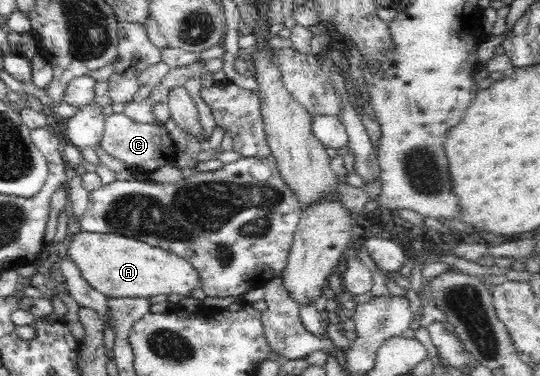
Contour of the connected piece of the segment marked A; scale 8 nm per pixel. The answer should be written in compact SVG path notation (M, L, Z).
M81 230L69 237L61 250L79 268L85 283L107 298L149 298L157 294L191 297L193 290L201 286L199 273L187 260L121 234Z

